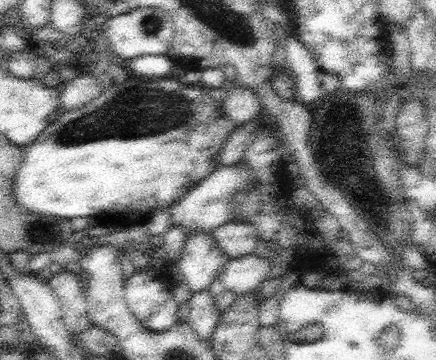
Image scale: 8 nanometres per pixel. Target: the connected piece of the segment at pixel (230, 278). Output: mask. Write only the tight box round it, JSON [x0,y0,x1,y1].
[220,252,271,297]

